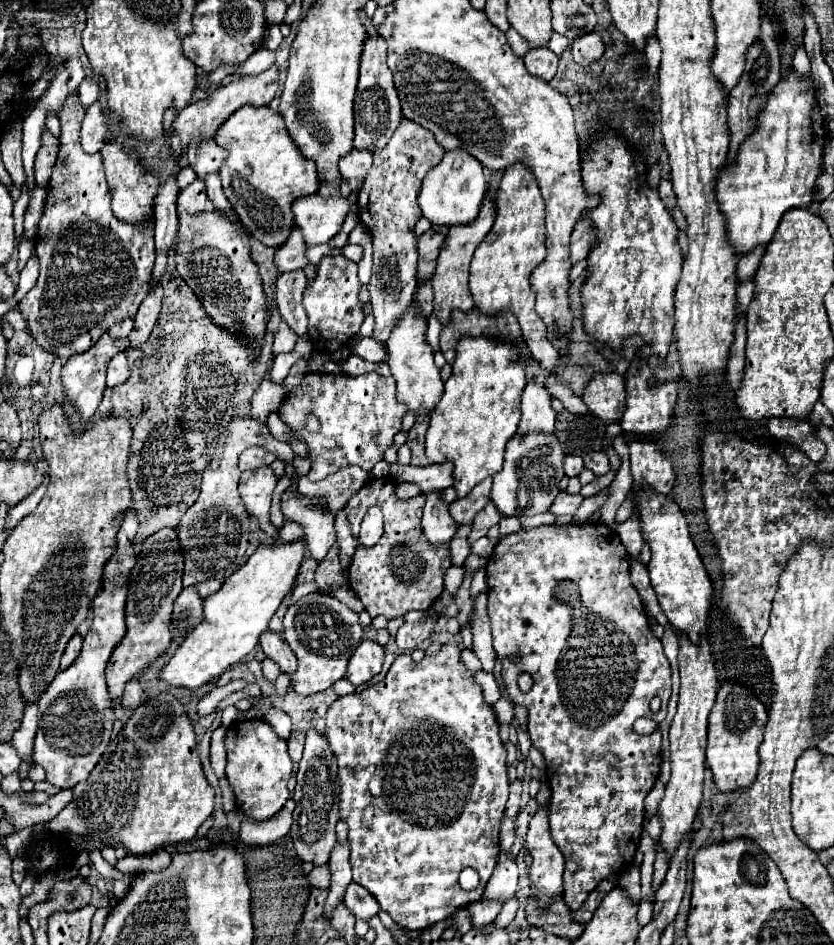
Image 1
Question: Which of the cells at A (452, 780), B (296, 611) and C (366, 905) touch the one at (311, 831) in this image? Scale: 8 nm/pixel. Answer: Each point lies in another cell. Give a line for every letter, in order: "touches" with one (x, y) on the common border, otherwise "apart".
A: touches (337, 772)
B: apart
C: apart

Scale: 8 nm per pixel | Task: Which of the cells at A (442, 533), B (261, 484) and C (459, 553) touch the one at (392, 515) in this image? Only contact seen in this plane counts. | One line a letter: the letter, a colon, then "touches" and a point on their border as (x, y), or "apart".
A: touches (422, 528)
B: apart
C: touches (450, 554)

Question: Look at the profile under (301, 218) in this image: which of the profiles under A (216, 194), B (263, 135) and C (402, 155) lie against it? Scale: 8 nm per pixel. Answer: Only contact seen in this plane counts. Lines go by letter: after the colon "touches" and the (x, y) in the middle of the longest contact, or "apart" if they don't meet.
A: apart
B: touches (295, 201)
C: touches (357, 199)

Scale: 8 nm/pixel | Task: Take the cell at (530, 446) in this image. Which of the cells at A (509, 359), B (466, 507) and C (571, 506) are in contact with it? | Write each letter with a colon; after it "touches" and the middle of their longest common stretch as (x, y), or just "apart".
A: touches (504, 454)
B: touches (491, 488)
C: touches (554, 500)

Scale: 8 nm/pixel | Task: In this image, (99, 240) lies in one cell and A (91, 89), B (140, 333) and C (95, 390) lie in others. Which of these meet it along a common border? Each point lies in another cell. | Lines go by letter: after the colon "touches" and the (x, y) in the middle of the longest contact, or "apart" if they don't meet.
A: touches (79, 101)
B: touches (140, 304)
C: touches (88, 348)

